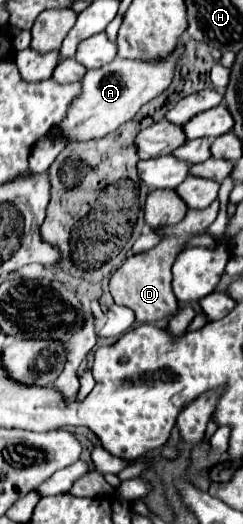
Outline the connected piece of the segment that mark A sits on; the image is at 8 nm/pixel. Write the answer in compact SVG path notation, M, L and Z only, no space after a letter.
M174 53L160 61L124 61L114 59L108 65L98 69L88 69L82 79L80 95L70 103L66 117L60 121L58 127L52 129L52 135L62 137L66 143L100 139L118 129L122 123L130 121L142 105L158 97L172 81L176 57Z

